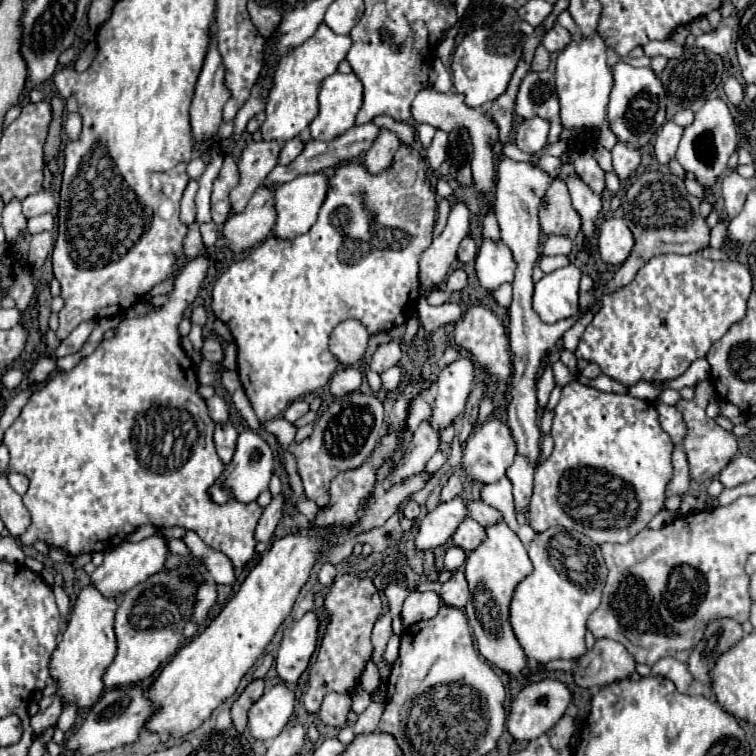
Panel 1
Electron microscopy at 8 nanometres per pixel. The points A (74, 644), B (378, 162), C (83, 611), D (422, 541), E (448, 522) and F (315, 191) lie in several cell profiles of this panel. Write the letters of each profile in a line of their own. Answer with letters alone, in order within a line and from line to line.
A C
B
D E
F

